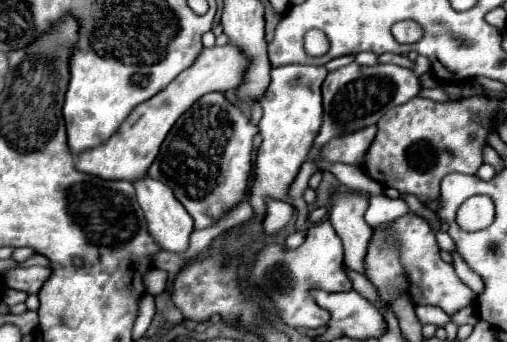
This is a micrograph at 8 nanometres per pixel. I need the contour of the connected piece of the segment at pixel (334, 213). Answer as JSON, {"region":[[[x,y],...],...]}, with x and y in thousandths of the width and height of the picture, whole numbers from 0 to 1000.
{"region":[[[661,564],[653,570],[649,611],[649,646],[680,722],[680,775],[708,798],[716,798],[716,757],[736,687],[736,670],[716,640],[724,594],[720,570]]]}

